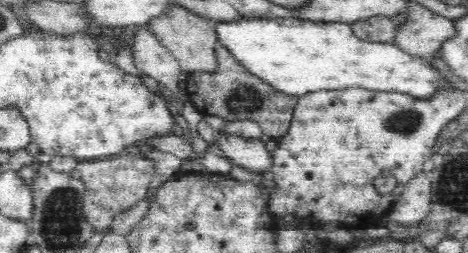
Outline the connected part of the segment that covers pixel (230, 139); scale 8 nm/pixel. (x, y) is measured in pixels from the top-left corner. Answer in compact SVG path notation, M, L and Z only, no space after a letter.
M216 133L214 142L234 165L240 165L251 172L264 172L273 166L273 153L265 146L265 138L245 140L243 137Z

